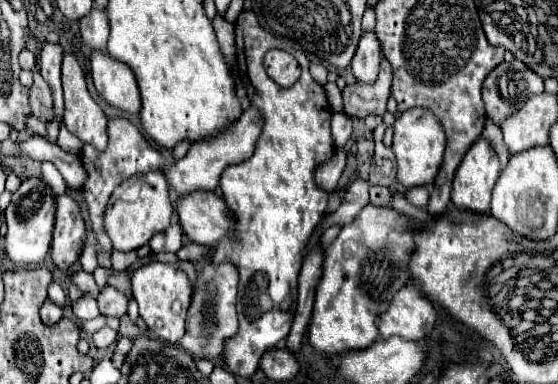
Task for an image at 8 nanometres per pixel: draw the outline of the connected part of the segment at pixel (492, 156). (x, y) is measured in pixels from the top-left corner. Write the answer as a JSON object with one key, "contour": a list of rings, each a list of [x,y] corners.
{"contour":[[[479,136],[465,152],[455,178],[451,200],[457,208],[489,212],[491,192],[499,178],[501,162],[487,138]]]}

